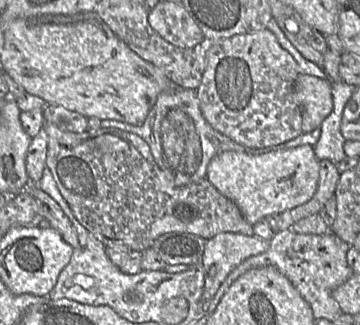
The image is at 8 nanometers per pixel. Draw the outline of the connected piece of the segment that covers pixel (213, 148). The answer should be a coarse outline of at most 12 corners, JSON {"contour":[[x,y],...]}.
{"contour":[[196,91],[162,92],[141,124],[141,137],[176,186],[205,179],[219,153],[263,154],[213,129]]}

